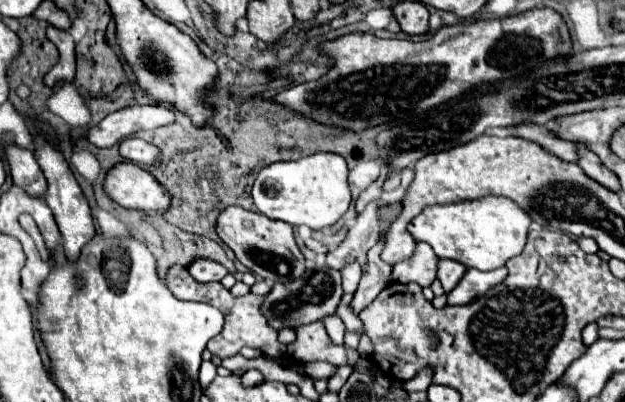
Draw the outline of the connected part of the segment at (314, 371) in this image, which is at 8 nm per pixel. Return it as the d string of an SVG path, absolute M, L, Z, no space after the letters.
M309 362L309 364L305 366L305 372L307 372L313 380L331 378L331 376L337 372L337 366L329 364L329 362Z

